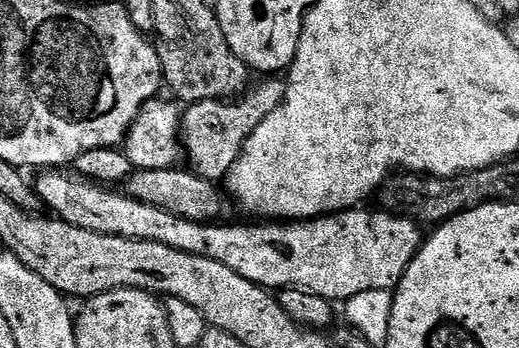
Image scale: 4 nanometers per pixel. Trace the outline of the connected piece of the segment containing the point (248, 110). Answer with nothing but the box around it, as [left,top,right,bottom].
[180,80,286,184]

